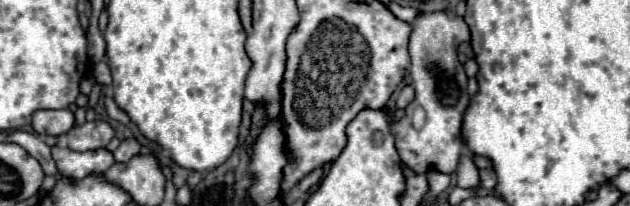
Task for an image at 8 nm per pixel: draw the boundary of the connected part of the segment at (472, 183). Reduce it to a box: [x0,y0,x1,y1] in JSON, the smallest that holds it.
[457,154,479,190]

